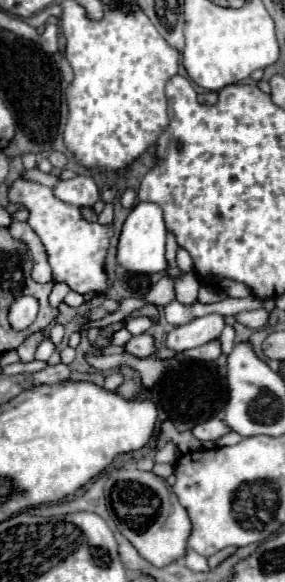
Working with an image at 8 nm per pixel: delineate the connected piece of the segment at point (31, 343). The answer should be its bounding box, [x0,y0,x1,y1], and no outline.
[16,330,44,362]

